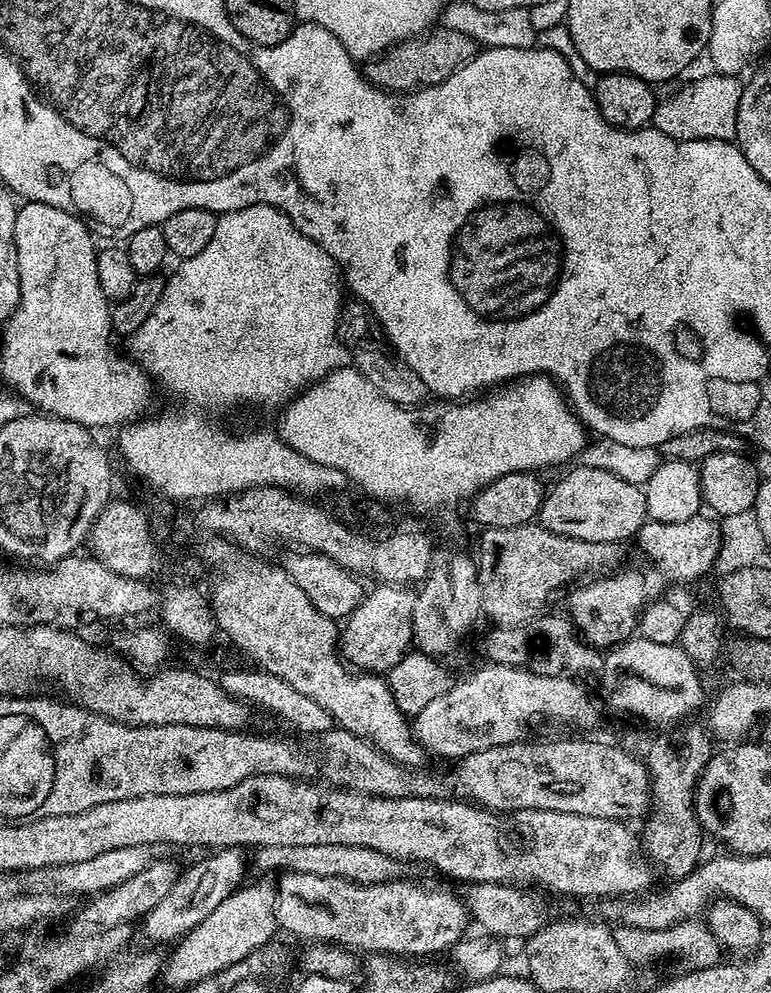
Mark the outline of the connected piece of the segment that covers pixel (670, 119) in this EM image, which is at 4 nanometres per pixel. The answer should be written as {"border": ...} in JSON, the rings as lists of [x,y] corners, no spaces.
{"border":[[[711,74],[677,90],[673,96],[659,101],[656,112],[652,116],[651,127],[675,140],[726,140],[736,139],[736,107],[744,93],[744,84],[736,76]]]}

